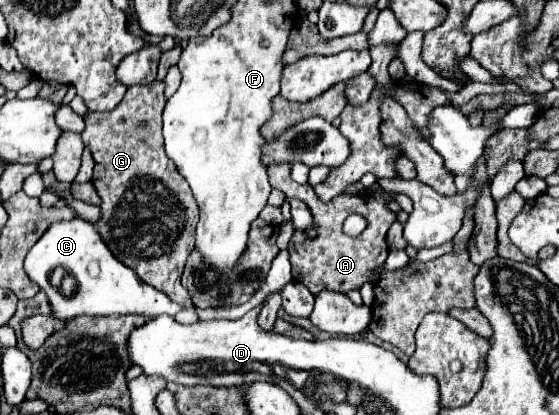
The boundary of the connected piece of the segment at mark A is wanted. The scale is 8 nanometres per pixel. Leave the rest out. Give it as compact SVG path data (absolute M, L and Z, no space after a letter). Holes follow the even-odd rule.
M271 165L269 169L269 181L271 187L283 191L287 198L297 198L307 203L307 207L313 213L317 235L313 239L305 237L301 231L295 231L291 243L289 243L289 255L293 265L293 279L303 283L313 295L331 289L339 293L347 293L351 289L359 289L363 283L369 281L369 275L373 269L381 267L387 259L387 231L396 221L396 215L387 207L387 203L393 200L392 193L379 193L376 195L365 194L360 197L345 197L337 195L329 203L321 203L319 197L315 197L313 187L309 184L300 185L289 177L291 165ZM353 213L362 214L367 220L367 229L359 237L343 237L341 225L347 215Z

